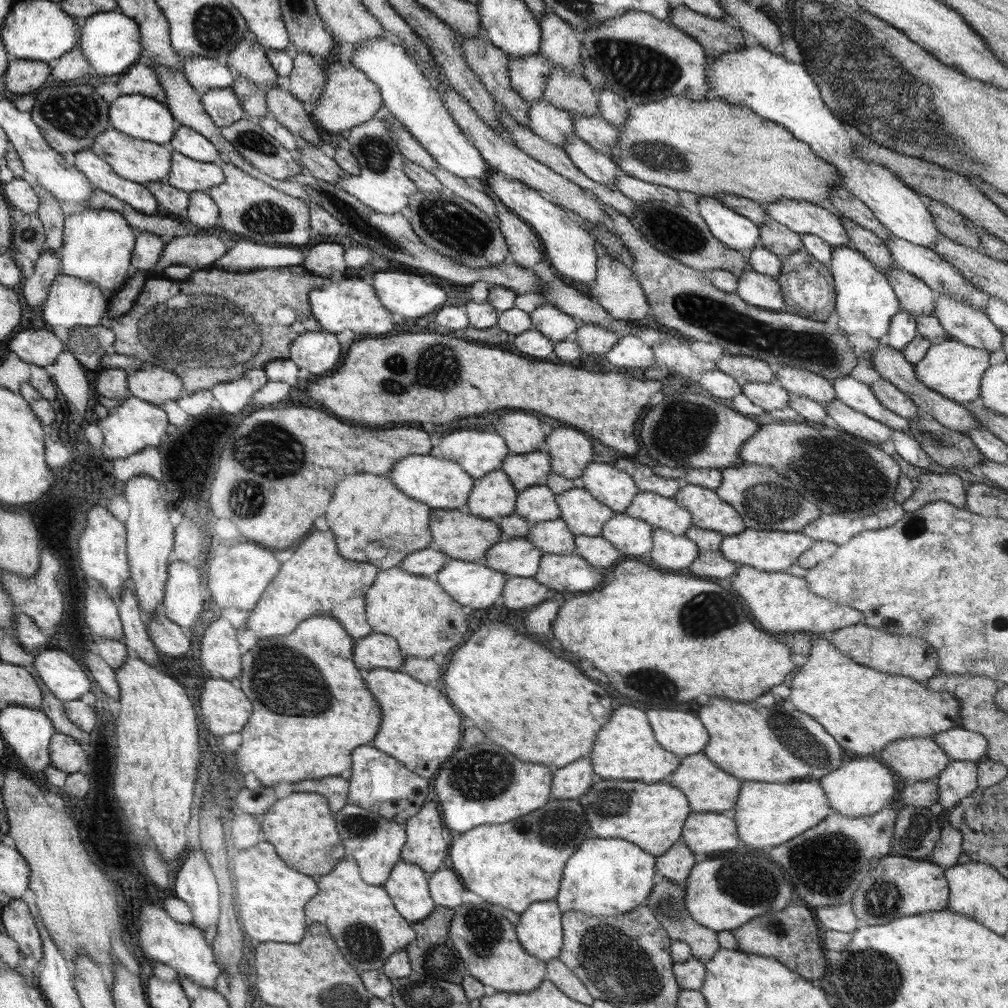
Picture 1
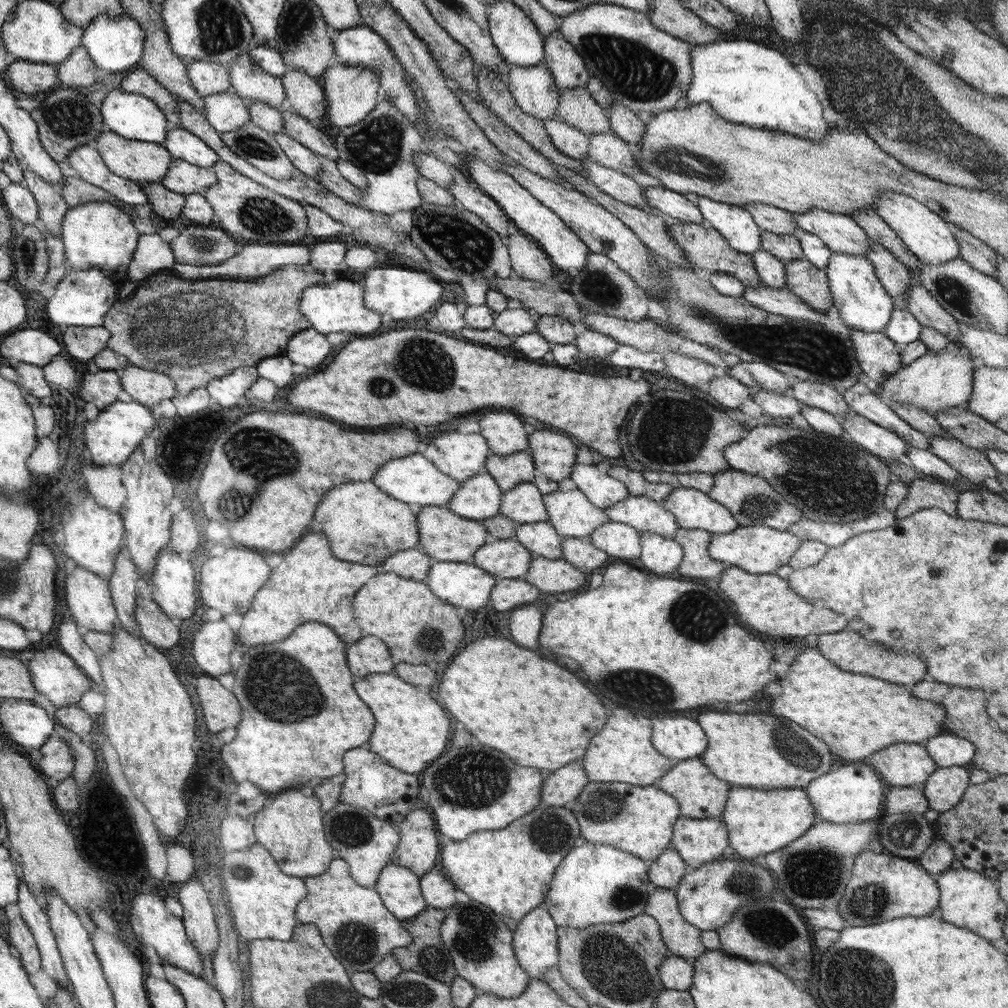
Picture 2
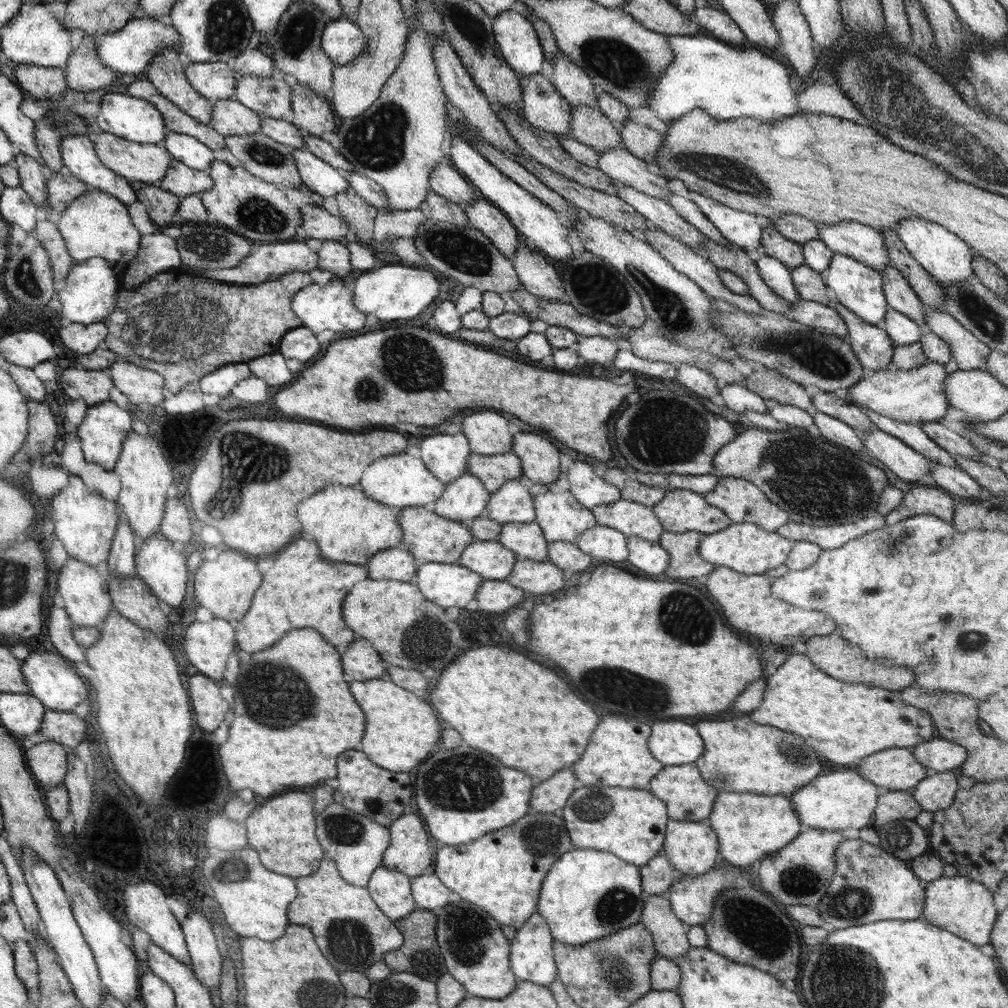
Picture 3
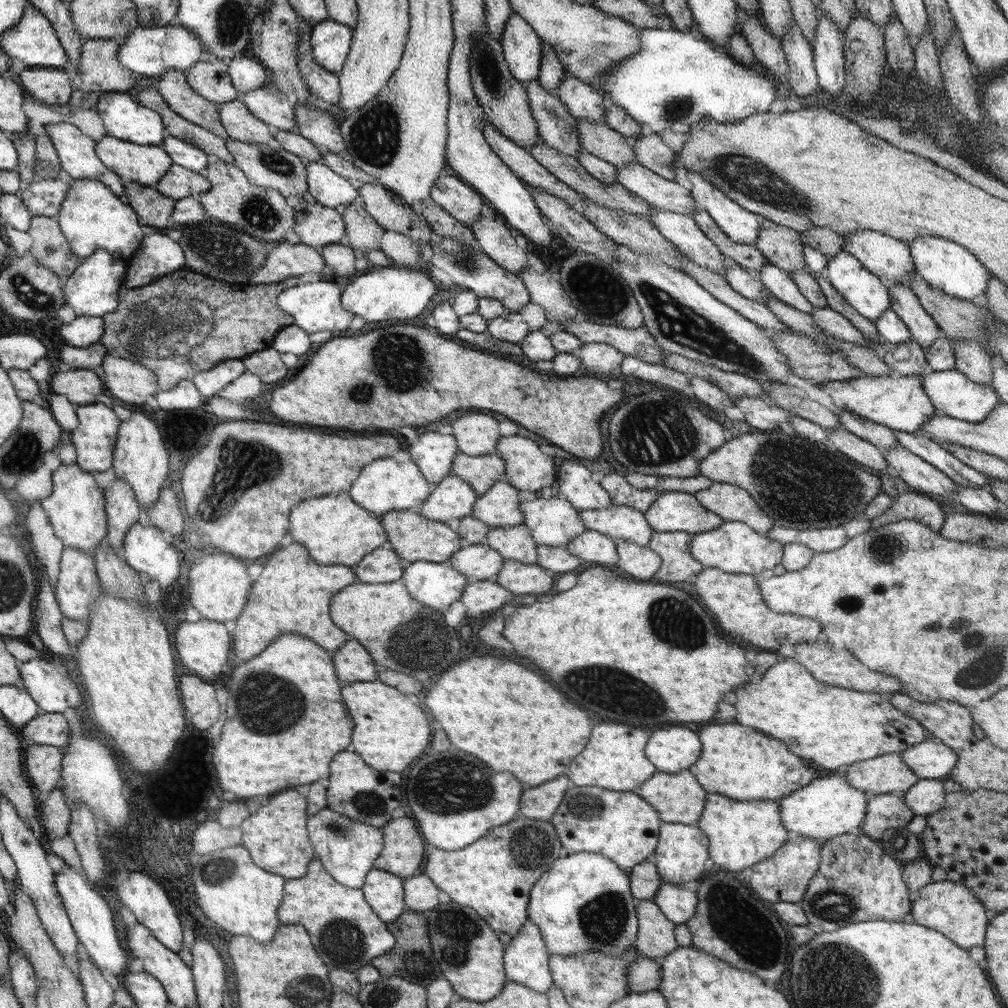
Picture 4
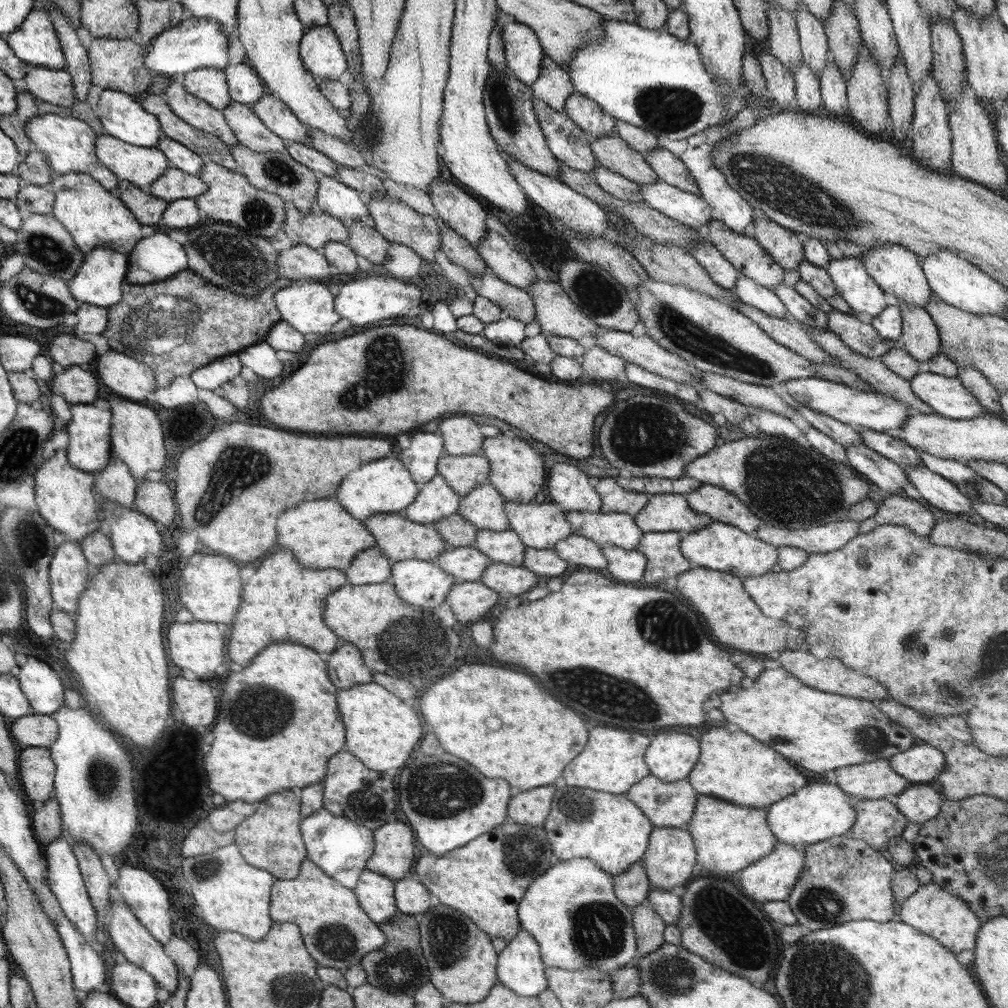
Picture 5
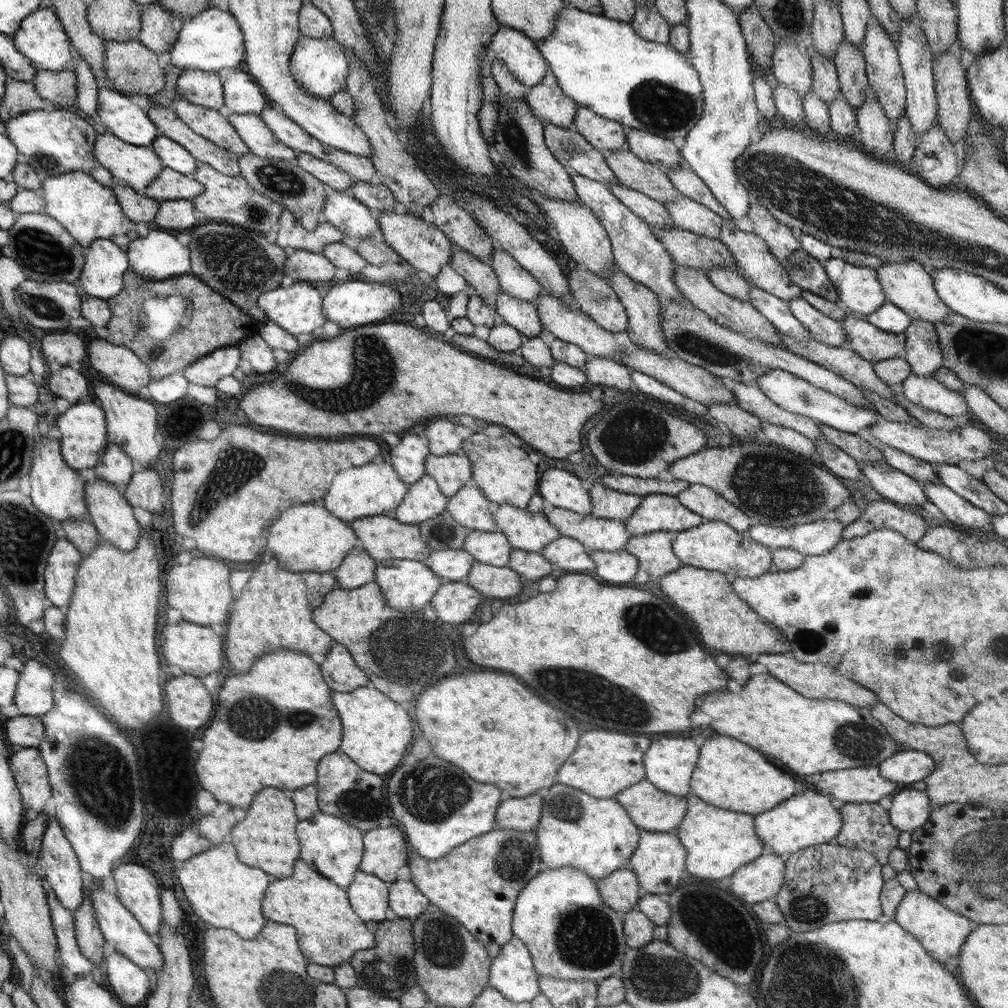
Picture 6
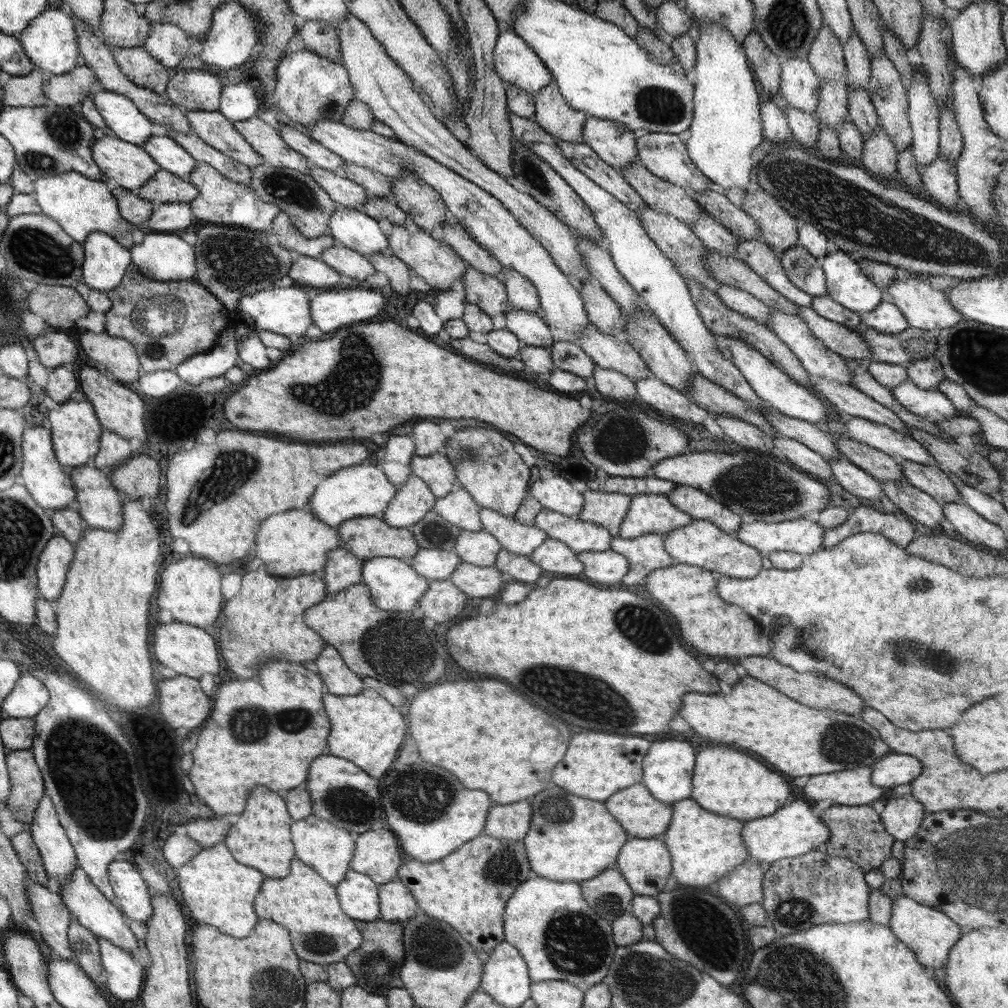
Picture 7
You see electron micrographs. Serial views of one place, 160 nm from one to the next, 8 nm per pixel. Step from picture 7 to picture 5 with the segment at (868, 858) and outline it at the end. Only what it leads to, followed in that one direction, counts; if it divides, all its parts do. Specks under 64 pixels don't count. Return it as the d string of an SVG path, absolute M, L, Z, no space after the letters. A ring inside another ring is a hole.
M886 798L880 800L860 800L856 806L855 824L846 834L849 838L859 838L874 850L887 850L891 838L901 836L907 818L900 813L896 805Z

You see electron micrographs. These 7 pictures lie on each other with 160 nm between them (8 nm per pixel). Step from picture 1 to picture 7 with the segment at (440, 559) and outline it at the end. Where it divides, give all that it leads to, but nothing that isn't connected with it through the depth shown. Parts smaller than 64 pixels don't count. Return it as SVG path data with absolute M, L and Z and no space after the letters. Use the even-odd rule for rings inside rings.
M341 546L331 550L321 575L325 579L328 595L335 595L348 586L360 583L362 563L361 558Z

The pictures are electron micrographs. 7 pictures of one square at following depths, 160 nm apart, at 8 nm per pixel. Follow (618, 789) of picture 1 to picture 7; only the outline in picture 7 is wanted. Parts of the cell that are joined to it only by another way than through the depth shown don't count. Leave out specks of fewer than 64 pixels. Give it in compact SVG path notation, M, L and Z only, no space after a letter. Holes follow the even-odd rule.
M551 785L534 797L528 798L527 802L532 804L534 810L533 826L522 841L525 845L526 858L530 860L530 870L535 876L548 878L554 882L589 881L604 870L615 869L618 866L616 857L624 842L630 837L626 835L620 822L606 811L605 803L578 797L556 785Z

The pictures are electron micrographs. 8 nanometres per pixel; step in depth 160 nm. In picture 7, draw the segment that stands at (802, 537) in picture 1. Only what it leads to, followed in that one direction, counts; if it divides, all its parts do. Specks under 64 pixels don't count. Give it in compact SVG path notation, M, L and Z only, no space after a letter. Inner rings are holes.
M693 519L690 524L663 534L664 550L678 564L692 565L709 570L718 576L751 579L762 570L764 555L753 546L738 540L735 534L722 532L715 524Z

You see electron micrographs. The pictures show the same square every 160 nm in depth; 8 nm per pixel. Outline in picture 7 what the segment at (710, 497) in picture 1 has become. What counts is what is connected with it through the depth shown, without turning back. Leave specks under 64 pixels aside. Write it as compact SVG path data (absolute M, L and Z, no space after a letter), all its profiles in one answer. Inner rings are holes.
M639 494L631 497L619 537L634 539L645 534L665 534L692 522L689 514L678 510L664 494Z

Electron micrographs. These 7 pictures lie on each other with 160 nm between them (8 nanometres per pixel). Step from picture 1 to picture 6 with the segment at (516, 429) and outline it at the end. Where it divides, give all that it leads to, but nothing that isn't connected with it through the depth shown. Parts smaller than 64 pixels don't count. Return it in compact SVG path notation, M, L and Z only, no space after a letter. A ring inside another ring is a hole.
M434 420L426 426L424 435L429 439L429 451L433 456L462 454L465 440L460 434L454 434L454 424L448 420Z

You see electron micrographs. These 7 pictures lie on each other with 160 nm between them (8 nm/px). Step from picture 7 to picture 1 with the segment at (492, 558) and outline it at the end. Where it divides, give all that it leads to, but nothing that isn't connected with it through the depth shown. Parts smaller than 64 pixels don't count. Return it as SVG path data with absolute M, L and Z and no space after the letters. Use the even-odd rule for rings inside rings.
M560 518L533 524L526 537L543 553L574 555L577 549L575 536Z

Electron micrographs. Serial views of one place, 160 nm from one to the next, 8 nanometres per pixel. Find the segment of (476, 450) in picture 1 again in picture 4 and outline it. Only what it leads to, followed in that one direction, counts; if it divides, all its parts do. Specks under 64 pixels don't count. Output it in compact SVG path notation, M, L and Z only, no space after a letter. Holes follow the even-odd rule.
M438 431L424 432L416 442L410 444L409 452L421 473L431 483L437 485L451 474L460 447L452 435L442 435Z

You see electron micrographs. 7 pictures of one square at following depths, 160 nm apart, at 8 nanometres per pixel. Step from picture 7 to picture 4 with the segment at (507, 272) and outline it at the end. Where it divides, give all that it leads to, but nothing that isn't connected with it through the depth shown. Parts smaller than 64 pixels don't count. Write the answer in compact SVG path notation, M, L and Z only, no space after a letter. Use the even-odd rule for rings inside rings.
M496 215L495 219L479 218L471 226L471 231L479 244L479 250L488 254L506 272L518 275L528 267L526 252L520 248L519 235L502 216Z

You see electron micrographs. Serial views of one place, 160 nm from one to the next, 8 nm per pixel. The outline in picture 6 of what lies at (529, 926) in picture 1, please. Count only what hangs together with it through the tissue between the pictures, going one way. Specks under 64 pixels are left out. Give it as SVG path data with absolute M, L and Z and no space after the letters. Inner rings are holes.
M513 937L493 960L490 987L501 991L510 1002L531 1002L541 993L539 977L529 947Z

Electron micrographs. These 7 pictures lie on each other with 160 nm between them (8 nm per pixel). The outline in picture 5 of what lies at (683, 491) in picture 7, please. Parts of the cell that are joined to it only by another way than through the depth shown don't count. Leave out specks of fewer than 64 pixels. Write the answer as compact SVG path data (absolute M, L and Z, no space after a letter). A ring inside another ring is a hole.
M703 484L685 497L692 510L707 514L713 521L731 524L753 537L757 535L756 529L763 524L746 508L746 504L719 486Z

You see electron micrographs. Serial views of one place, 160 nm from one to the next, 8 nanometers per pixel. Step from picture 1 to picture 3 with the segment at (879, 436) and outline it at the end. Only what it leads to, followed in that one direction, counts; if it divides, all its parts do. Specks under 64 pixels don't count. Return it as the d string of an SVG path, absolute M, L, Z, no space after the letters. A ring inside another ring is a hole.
M874 426L868 434L860 438L870 455L876 458L877 464L880 462L884 467L890 468L905 482L918 482L929 476L931 472L929 461L898 438Z

